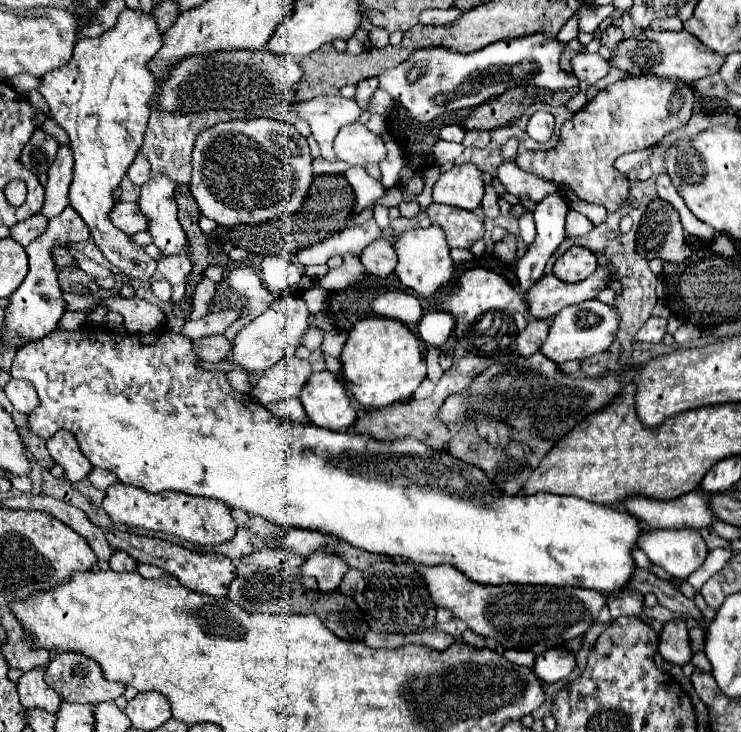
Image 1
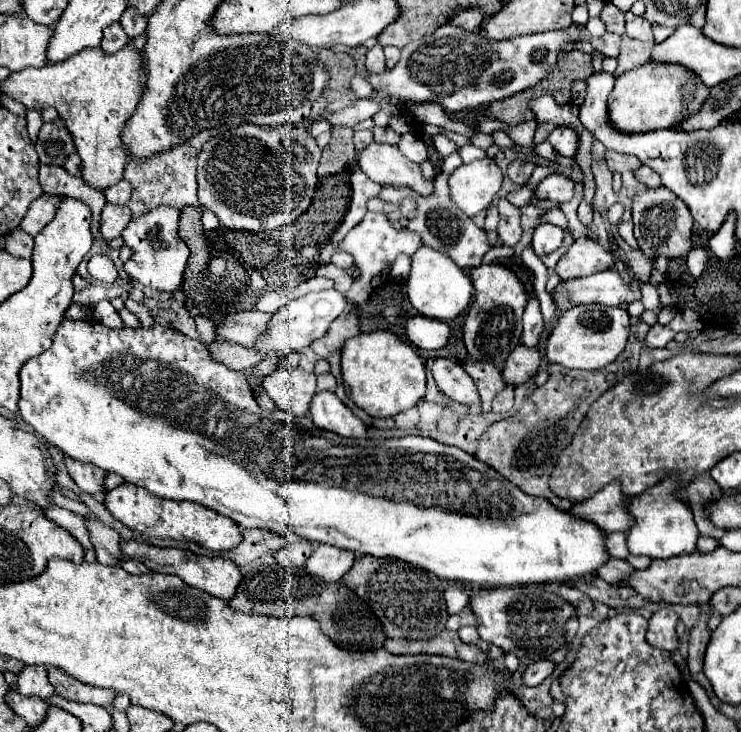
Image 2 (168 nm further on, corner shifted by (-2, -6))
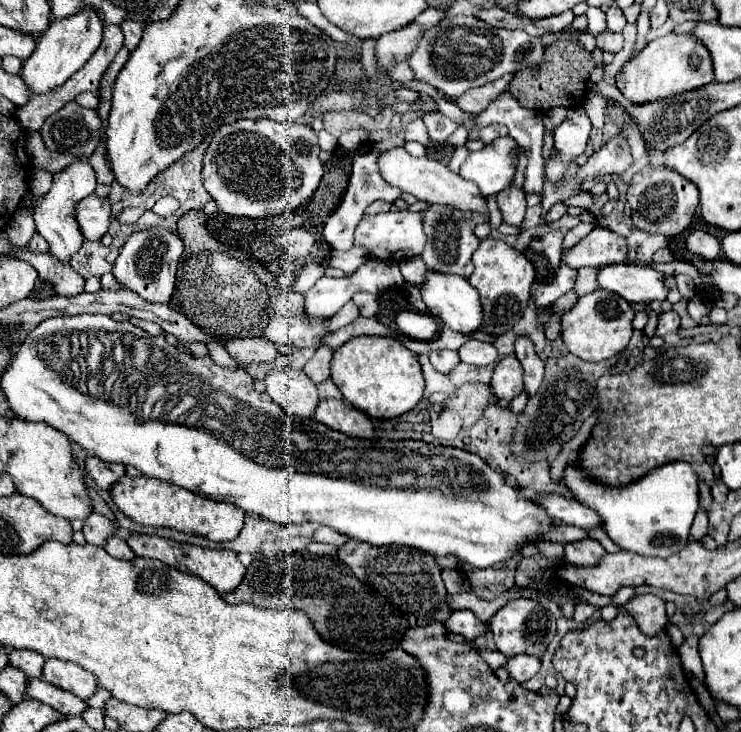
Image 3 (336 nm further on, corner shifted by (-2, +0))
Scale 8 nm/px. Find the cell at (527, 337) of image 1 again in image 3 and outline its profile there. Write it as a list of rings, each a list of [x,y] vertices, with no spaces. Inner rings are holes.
[[[506,356],[496,364],[492,374],[492,394],[500,400],[510,404],[524,390],[522,384],[522,366],[516,356]]]

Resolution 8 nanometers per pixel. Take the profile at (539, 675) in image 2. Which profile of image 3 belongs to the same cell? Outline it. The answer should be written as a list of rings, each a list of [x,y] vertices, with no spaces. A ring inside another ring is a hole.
[[[520,654],[520,656],[512,656],[512,658],[504,664],[504,668],[508,670],[508,674],[510,674],[512,680],[516,680],[516,682],[522,684],[522,682],[526,682],[526,680],[530,680],[532,676],[538,674],[538,670],[540,670],[540,660],[538,660],[536,656]]]

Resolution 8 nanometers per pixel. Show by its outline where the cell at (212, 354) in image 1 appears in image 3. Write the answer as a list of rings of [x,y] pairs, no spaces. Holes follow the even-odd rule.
[[[240,338],[230,340],[224,346],[240,364],[262,364],[262,362],[274,362],[278,356],[276,344],[272,344],[266,338]]]

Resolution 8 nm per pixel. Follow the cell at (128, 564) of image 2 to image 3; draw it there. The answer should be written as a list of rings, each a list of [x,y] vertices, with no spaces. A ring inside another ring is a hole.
[[[110,536],[110,538],[106,540],[104,550],[106,550],[110,556],[120,558],[120,560],[132,560],[132,558],[134,558],[134,552],[130,550],[130,546],[128,546],[124,540],[116,538],[116,536]]]

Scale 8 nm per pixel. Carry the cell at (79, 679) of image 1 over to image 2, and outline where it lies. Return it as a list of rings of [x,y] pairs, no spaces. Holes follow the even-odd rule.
[[[48,668],[48,680],[54,686],[56,694],[66,700],[88,702],[88,704],[96,704],[96,706],[110,706],[116,698],[114,690],[84,684],[60,668]]]

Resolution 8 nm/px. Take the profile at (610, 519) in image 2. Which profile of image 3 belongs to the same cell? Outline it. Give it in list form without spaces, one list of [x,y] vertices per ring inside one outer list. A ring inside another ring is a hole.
[[[548,494],[548,496],[536,496],[534,502],[538,502],[546,510],[548,518],[554,524],[568,524],[584,530],[600,526],[600,518],[596,516],[596,512],[582,506],[574,498],[564,498],[562,494]]]

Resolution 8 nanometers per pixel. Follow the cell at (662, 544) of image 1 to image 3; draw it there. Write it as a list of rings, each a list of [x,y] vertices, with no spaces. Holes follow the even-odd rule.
[[[580,448],[568,458],[564,484],[576,500],[592,508],[600,520],[604,520],[602,528],[616,546],[640,556],[658,558],[668,558],[686,546],[698,510],[698,476],[688,462],[664,464],[636,480],[636,484],[628,484],[628,488],[600,488],[600,484],[592,484],[592,480],[580,476],[576,460],[580,460]]]

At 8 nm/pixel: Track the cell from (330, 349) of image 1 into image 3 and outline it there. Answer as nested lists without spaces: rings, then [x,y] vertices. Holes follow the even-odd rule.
[[[322,346],[316,350],[314,358],[304,366],[306,376],[314,382],[314,384],[322,384],[330,378],[330,360],[332,360],[332,348]]]

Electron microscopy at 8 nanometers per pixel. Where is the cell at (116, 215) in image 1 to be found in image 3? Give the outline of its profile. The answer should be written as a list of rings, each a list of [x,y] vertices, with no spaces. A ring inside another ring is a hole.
[[[96,194],[76,202],[76,222],[86,240],[100,240],[110,226],[110,202]]]

